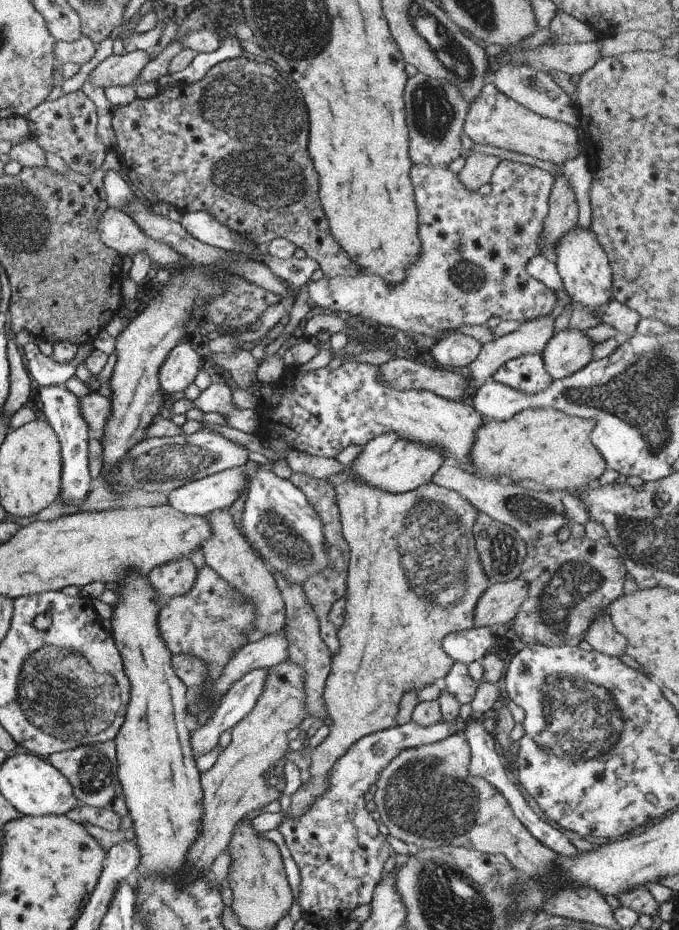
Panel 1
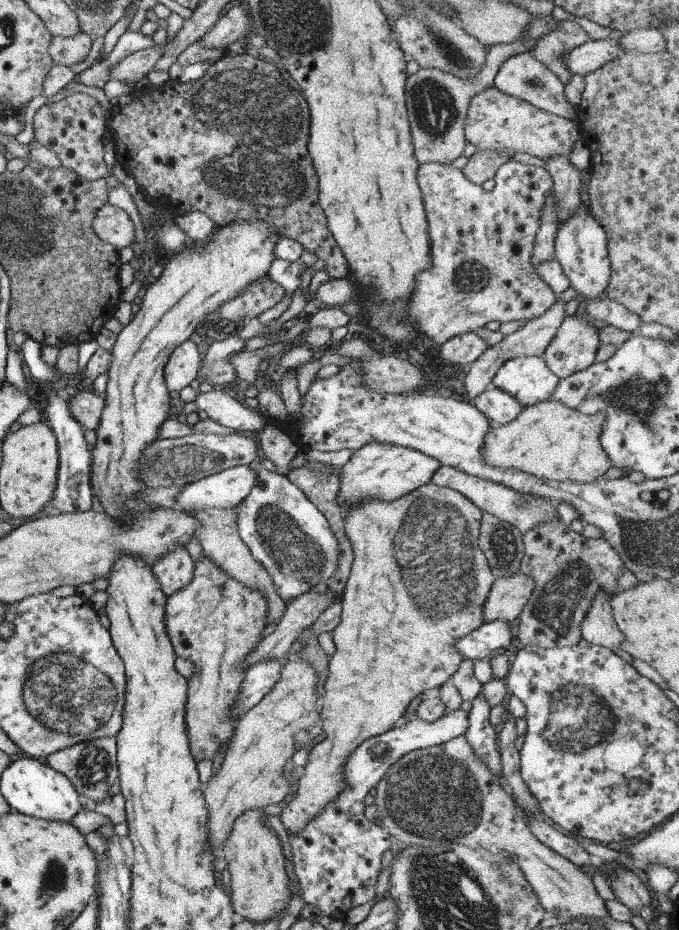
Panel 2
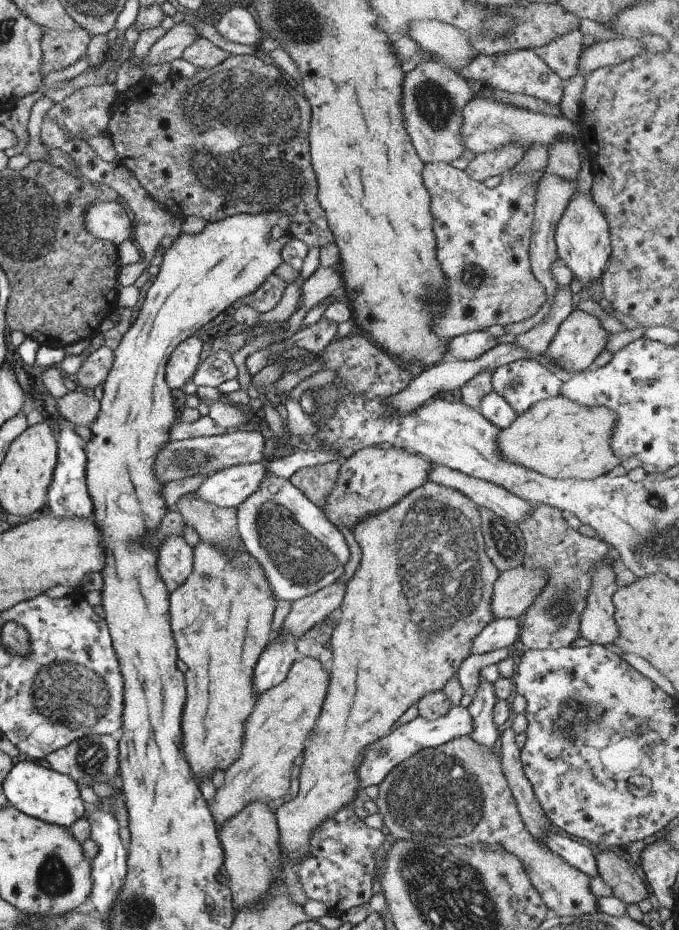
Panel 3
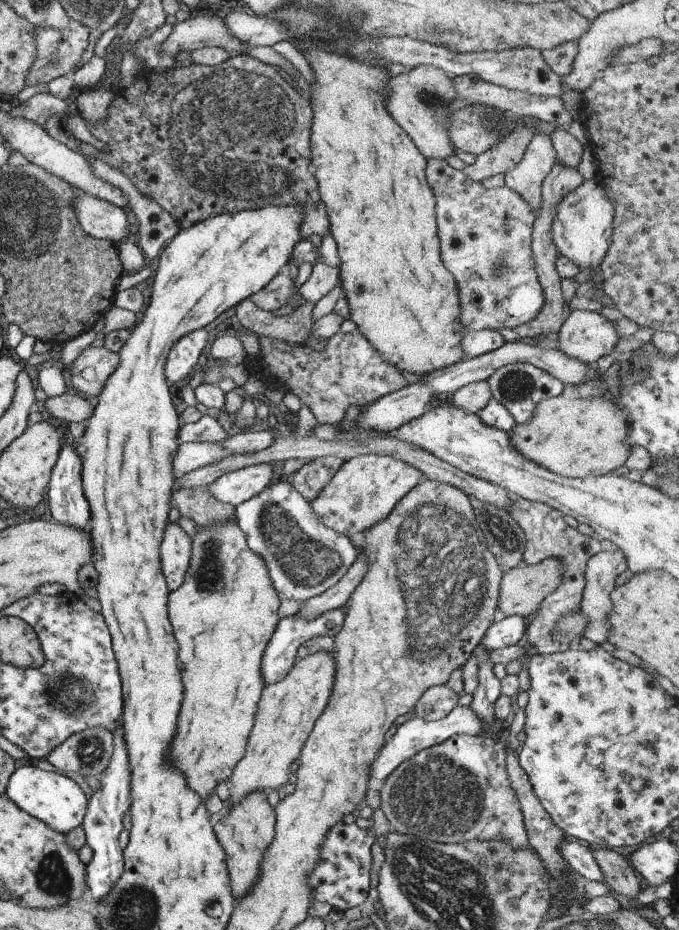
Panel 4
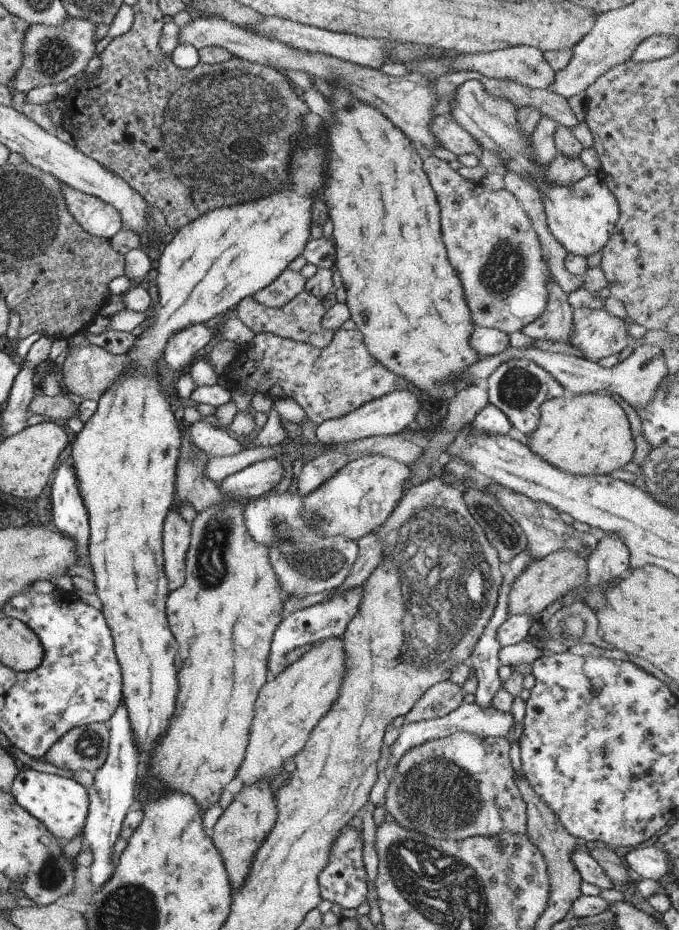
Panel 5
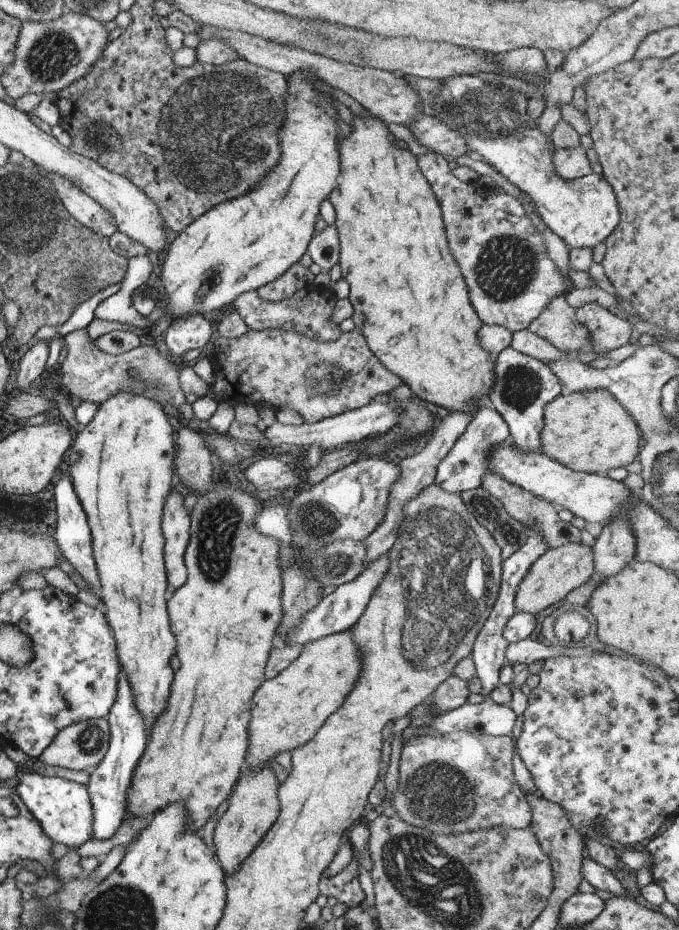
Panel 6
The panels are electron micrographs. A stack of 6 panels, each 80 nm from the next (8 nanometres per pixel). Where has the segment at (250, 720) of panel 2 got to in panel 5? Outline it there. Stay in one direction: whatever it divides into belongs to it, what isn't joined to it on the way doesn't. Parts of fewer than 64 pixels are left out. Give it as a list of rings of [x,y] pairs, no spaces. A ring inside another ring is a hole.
[[[327,638],[311,646],[281,674],[269,678],[257,694],[253,720],[249,728],[248,742],[243,761],[235,772],[242,786],[251,786],[259,780],[273,782],[283,771],[283,763],[291,760],[303,749],[319,718],[327,714],[339,694],[343,666],[343,642],[339,638]]]

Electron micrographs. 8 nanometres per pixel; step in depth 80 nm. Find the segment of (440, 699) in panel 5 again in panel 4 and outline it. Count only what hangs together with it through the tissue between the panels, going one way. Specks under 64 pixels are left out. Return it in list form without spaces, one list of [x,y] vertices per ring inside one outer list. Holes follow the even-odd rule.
[[[446,684],[428,688],[412,706],[413,716],[426,721],[443,718],[457,706],[460,694],[454,693]]]

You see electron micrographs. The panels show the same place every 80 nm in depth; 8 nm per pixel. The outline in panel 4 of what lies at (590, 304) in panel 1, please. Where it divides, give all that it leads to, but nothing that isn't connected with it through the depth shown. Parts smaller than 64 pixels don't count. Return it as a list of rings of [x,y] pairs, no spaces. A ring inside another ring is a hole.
[[[596,177],[583,180],[581,184],[571,189],[571,192],[568,192],[560,201],[557,201],[554,206],[554,215],[550,224],[550,235],[558,254],[574,262],[580,270],[587,268],[587,266],[592,266],[590,270],[593,274],[594,265],[599,267],[605,251],[609,248],[613,217],[614,206],[604,193],[603,187],[597,183]]]

